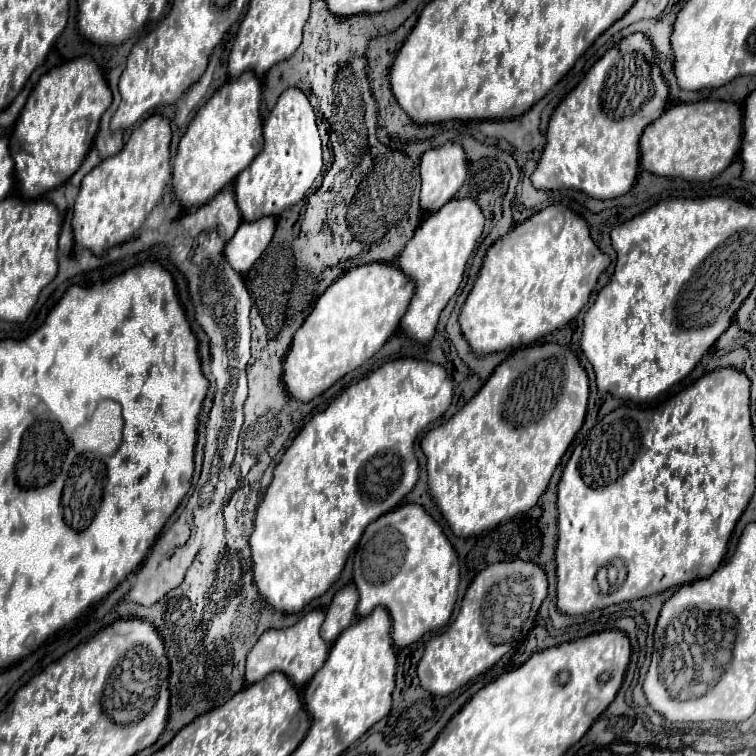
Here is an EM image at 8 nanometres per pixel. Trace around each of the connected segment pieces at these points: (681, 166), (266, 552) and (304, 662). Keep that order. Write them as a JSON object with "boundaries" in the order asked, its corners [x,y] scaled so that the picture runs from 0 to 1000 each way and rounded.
{"boundaries":[[[[930,131],[922,136],[888,139],[848,179],[848,218],[877,234],[901,234],[911,239],[938,239],[956,229],[980,194],[983,152],[967,134]]],[[[522,475],[515,478],[509,483],[504,483],[499,491],[493,491],[485,501],[478,501],[475,507],[459,512],[430,544],[419,546],[401,567],[398,573],[390,578],[390,583],[385,586],[385,591],[377,597],[372,612],[364,618],[364,631],[340,673],[337,681],[337,700],[335,708],[329,710],[329,721],[332,721],[332,737],[335,737],[335,763],[337,763],[337,774],[343,779],[343,784],[353,792],[353,798],[374,811],[396,811],[409,795],[425,790],[448,763],[464,726],[472,721],[475,710],[480,708],[483,697],[488,692],[493,692],[496,687],[501,687],[507,679],[517,676],[520,671],[525,671],[525,665],[549,644],[552,634],[554,634],[554,612],[549,604],[549,581],[552,575],[570,562],[573,557],[578,557],[581,552],[589,549],[589,544],[594,541],[599,530],[599,509],[594,496],[589,493],[586,485],[573,483],[567,478],[552,478],[552,475]]],[[[417,806],[385,829],[351,835],[343,843],[343,848],[337,851],[337,856],[332,858],[332,864],[327,866],[327,890],[324,890],[327,906],[345,901],[348,896],[353,896],[361,888],[380,890],[380,896],[385,896],[385,901],[393,909],[406,906],[414,898],[414,893],[430,880],[430,872],[435,866],[435,853],[422,840],[422,832],[425,832],[427,821],[430,821],[430,808]]]]}

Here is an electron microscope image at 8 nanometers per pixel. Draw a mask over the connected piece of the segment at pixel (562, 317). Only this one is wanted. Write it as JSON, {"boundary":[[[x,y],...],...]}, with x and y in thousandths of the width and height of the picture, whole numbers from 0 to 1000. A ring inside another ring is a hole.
{"boundary":[[[729,271],[702,284],[694,295],[684,298],[647,327],[628,380],[623,382],[607,417],[612,443],[618,446],[623,462],[639,470],[684,462],[689,456],[697,459],[718,443],[726,443],[761,422],[766,411],[776,403],[779,390],[790,377],[790,369],[803,353],[806,340],[795,335],[795,329],[784,321],[774,290],[761,284],[753,274]]]}

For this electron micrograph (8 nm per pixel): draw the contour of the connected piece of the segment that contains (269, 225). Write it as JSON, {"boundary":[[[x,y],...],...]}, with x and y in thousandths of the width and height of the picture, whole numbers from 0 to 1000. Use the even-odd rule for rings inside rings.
{"boundary":[[[345,287],[343,292],[321,292],[311,313],[298,327],[298,340],[313,361],[327,361],[353,329],[364,308],[364,290]]]}

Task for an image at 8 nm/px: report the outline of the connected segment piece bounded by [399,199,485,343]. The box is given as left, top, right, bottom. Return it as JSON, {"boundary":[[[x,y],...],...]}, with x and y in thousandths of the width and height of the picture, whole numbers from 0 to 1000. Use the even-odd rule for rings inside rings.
{"boundary":[[[597,263],[581,279],[570,282],[560,298],[554,298],[549,313],[536,324],[528,337],[528,353],[536,364],[541,364],[552,382],[544,396],[544,403],[530,422],[530,433],[538,446],[554,454],[565,454],[578,433],[581,417],[594,401],[594,396],[604,388],[615,351],[631,324],[631,316],[639,308],[639,282],[626,263]]]}

